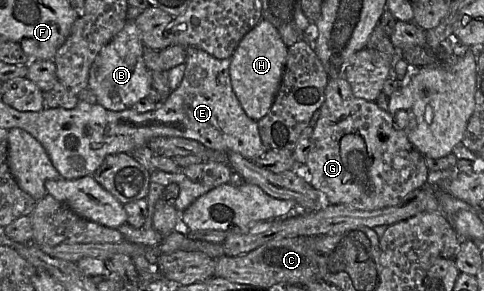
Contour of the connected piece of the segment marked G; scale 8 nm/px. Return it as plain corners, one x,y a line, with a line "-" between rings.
344,76
329,77
326,91
325,100
320,107
320,117
317,121
313,135
311,138
311,150
307,158
307,167
309,169
305,179
318,191
325,195
325,200
330,205
345,205
357,210
377,210
390,206
395,206
403,201
409,194
426,186
428,180
429,169
427,167
424,156
414,147
409,141
406,133
402,130
395,128
393,116
387,111
378,106
375,101
366,100
354,95
352,88

